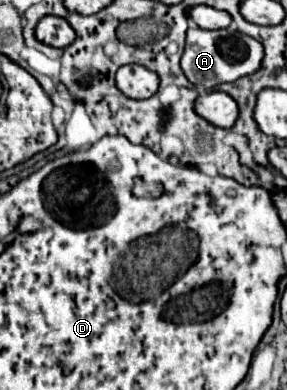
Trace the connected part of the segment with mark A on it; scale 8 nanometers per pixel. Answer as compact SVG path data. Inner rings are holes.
M190 27L186 33L182 71L192 85L202 85L206 89L212 89L220 83L230 83L258 71L262 55L264 55L262 45L240 31L232 31L230 35L228 29L210 31L210 29L200 29L200 27Z

